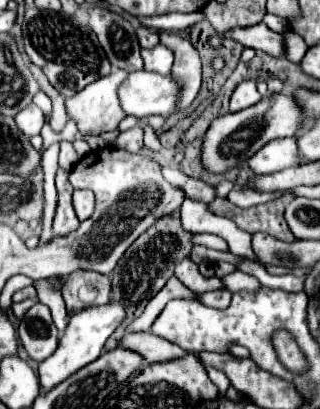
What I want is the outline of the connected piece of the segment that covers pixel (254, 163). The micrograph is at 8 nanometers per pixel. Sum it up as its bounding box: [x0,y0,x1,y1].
[247,137,301,175]

